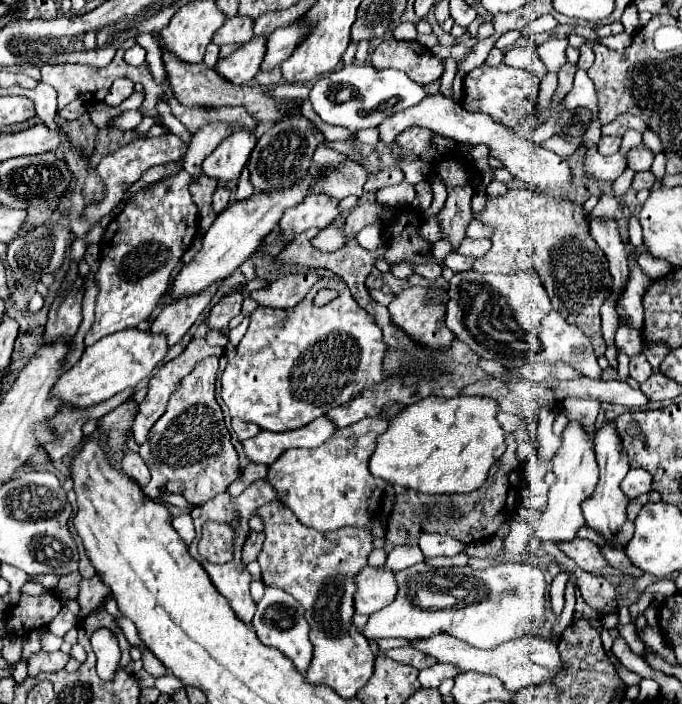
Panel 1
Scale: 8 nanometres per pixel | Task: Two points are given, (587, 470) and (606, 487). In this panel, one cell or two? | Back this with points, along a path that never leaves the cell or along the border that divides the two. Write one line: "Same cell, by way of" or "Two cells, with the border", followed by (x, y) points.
Two cells, with the border (586, 525), (581, 511), (581, 503), (582, 500), (588, 499), (593, 494), (600, 477), (593, 439)

